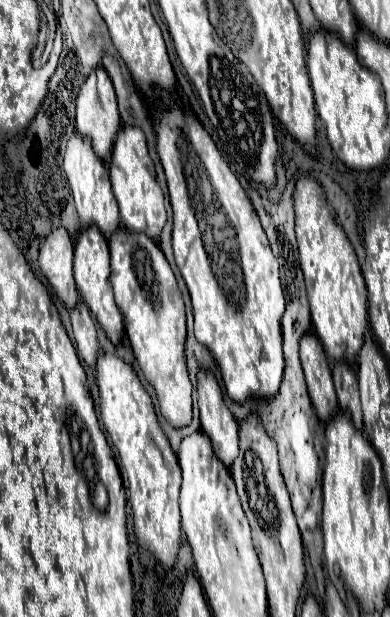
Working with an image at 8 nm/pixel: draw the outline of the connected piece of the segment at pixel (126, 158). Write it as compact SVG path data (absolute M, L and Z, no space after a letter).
M122 126L114 148L112 148L112 160L110 160L110 182L112 192L118 200L120 218L122 224L132 232L144 232L152 240L160 240L160 232L166 224L166 208L164 208L164 194L160 184L156 182L156 172L152 158L146 148L146 136L136 126Z

